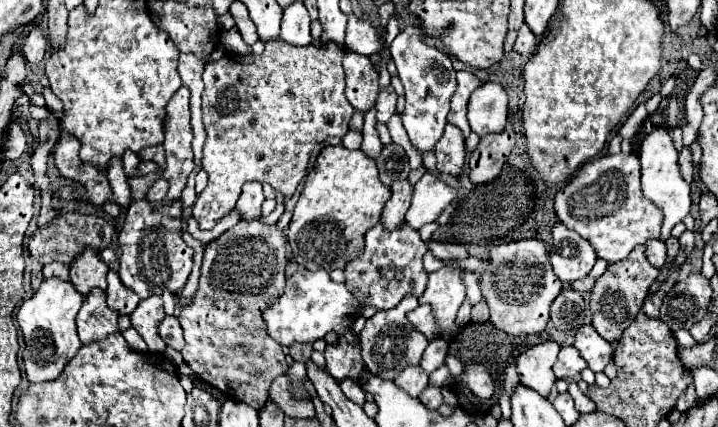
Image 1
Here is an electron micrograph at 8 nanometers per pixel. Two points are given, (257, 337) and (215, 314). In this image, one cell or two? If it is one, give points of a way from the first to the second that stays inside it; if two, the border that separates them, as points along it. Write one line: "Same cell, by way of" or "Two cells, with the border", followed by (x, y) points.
Same cell, by way of (248, 324)

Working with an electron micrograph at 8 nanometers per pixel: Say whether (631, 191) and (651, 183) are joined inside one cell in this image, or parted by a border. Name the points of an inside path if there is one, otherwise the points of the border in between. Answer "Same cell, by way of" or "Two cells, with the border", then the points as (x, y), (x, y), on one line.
Two cells, with the border (636, 151), (639, 157), (639, 164), (641, 164), (642, 191), (663, 213), (660, 238)

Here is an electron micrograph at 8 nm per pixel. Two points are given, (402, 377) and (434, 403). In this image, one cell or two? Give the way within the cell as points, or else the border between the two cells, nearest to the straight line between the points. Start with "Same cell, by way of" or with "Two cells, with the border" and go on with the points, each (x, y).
Two cells, with the border (418, 398), (419, 396), (421, 396), (422, 391), (424, 391), (424, 389), (428, 386), (429, 382)

